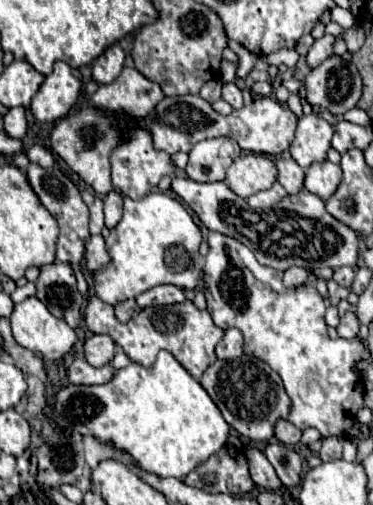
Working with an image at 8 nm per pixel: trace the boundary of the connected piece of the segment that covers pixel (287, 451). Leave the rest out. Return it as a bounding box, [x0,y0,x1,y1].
[264,441,302,487]

